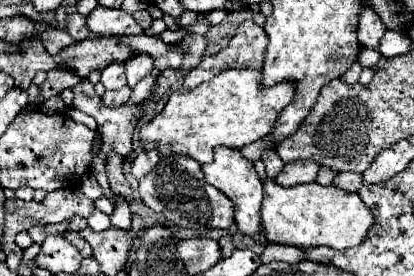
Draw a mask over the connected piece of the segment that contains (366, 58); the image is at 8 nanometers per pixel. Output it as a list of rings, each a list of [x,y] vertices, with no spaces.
[[[362,48],[362,50],[360,50],[360,56],[358,56],[358,62],[360,62],[360,66],[362,66],[362,68],[372,68],[374,64],[378,64],[380,56],[382,56],[382,54],[380,54],[378,50]]]

